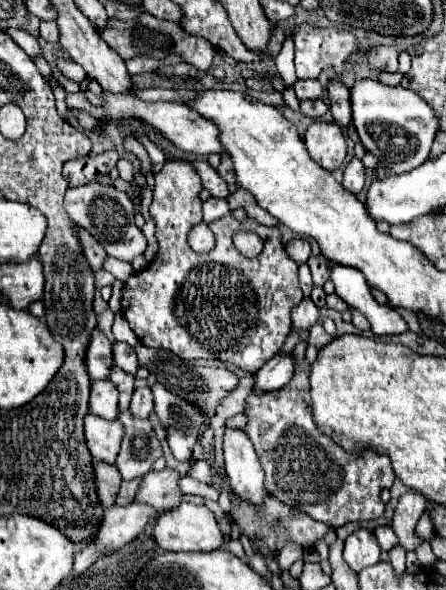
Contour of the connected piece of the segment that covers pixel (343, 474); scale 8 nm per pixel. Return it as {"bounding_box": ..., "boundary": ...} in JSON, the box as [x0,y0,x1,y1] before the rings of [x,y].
{"bounding_box":[244,341,396,529],"boundary":[[[306,341],[294,347],[294,375],[284,389],[262,395],[251,393],[246,400],[244,413],[250,421],[244,431],[254,443],[264,467],[266,491],[334,529],[350,521],[378,519],[384,515],[380,491],[390,489],[396,477],[390,469],[390,459],[376,453],[346,453],[316,429],[310,417],[310,367],[304,363],[306,347]]]}

